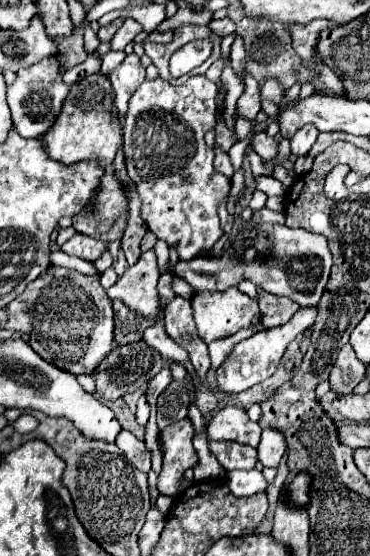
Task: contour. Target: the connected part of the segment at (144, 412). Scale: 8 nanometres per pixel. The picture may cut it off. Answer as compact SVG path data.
M140 395L138 399L138 411L136 411L136 419L140 425L148 423L148 415L150 415L150 403L148 403L148 395Z

